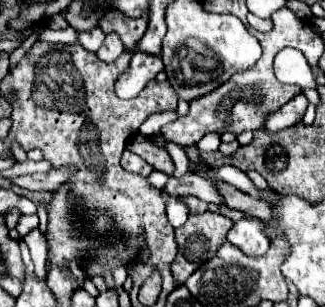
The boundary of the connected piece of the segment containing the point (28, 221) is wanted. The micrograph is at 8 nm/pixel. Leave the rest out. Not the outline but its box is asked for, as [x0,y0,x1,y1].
[17,214,39,238]

